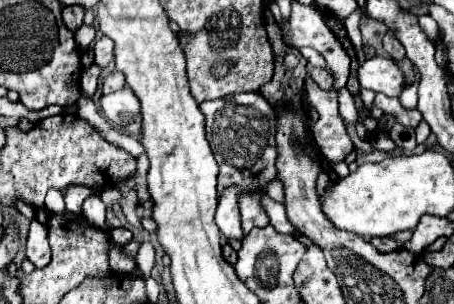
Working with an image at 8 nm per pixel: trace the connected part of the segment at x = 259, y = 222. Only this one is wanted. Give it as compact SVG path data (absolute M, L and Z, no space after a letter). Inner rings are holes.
M237 93L227 95L227 99L205 101L201 105L207 127L207 141L213 149L215 161L219 165L219 193L227 185L239 185L243 191L251 191L241 195L241 227L243 235L247 235L253 227L269 225L269 217L265 209L259 205L259 195L265 191L265 185L275 177L275 159L277 159L277 115L275 109L263 99L259 93Z

